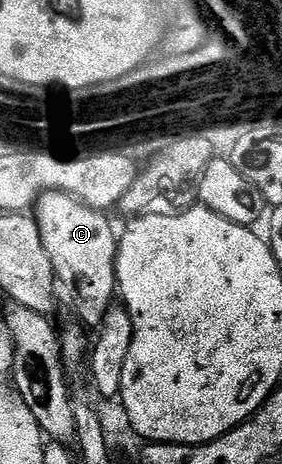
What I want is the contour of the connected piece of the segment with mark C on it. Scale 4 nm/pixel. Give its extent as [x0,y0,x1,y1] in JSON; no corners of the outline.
[33,188,119,327]

